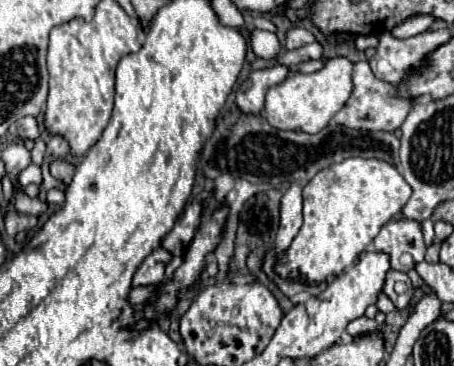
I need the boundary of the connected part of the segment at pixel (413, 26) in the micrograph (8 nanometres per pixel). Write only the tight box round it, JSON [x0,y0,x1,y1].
[390,16,434,38]

